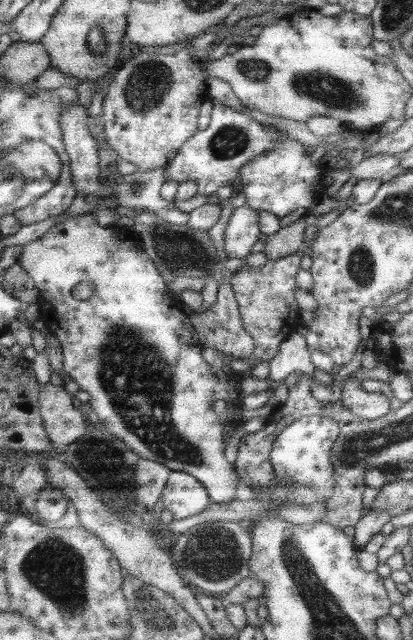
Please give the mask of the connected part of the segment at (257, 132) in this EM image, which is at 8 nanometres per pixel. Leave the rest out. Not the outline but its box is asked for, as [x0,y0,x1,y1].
[164,99,277,198]

